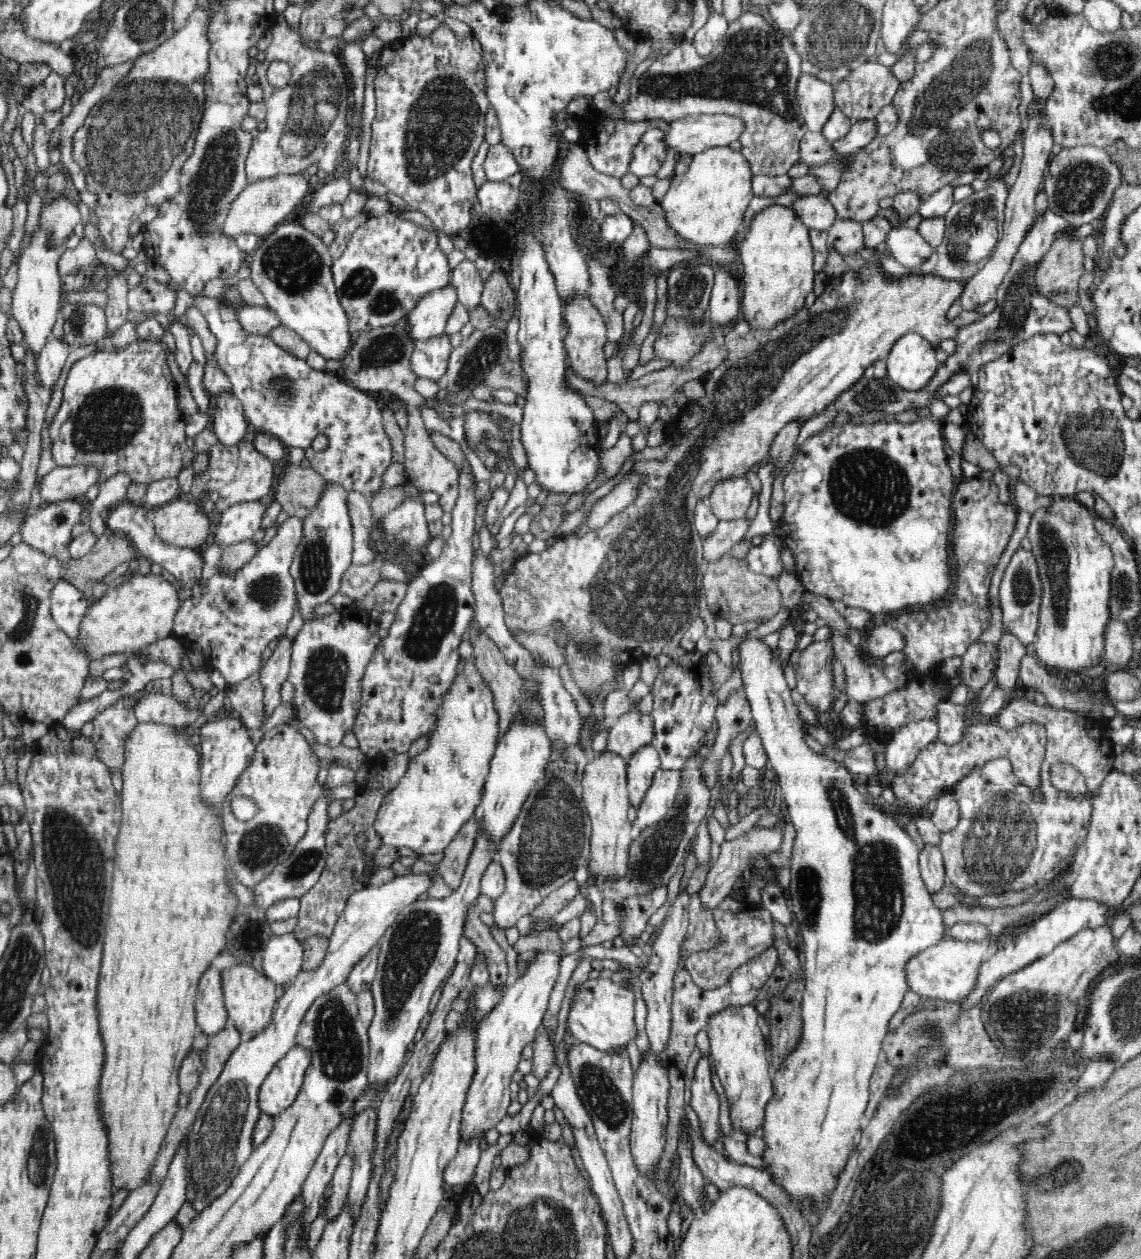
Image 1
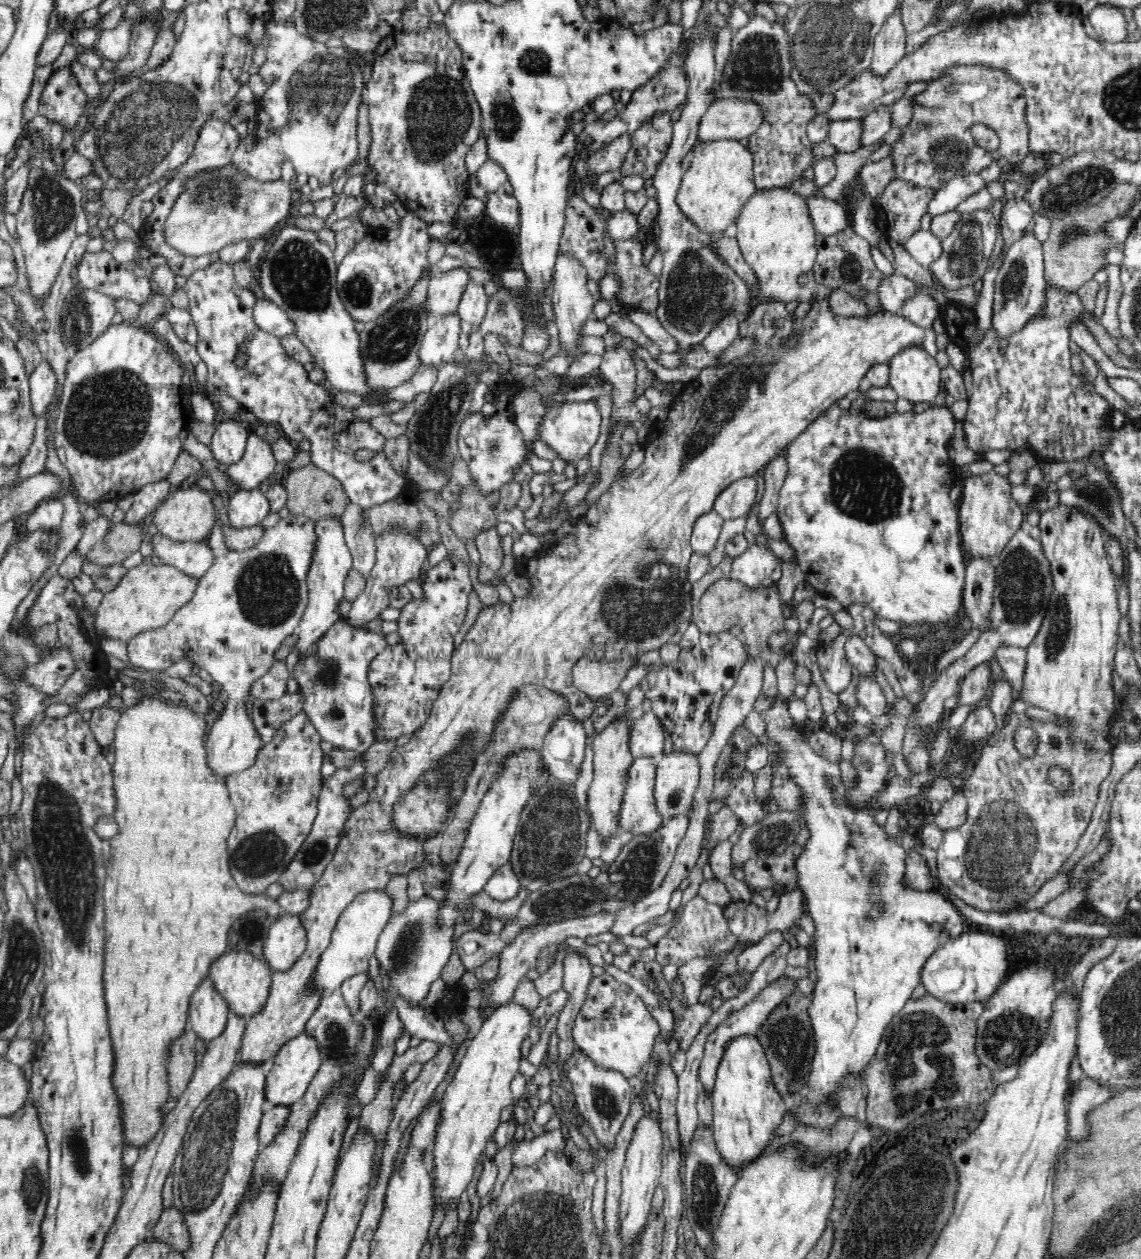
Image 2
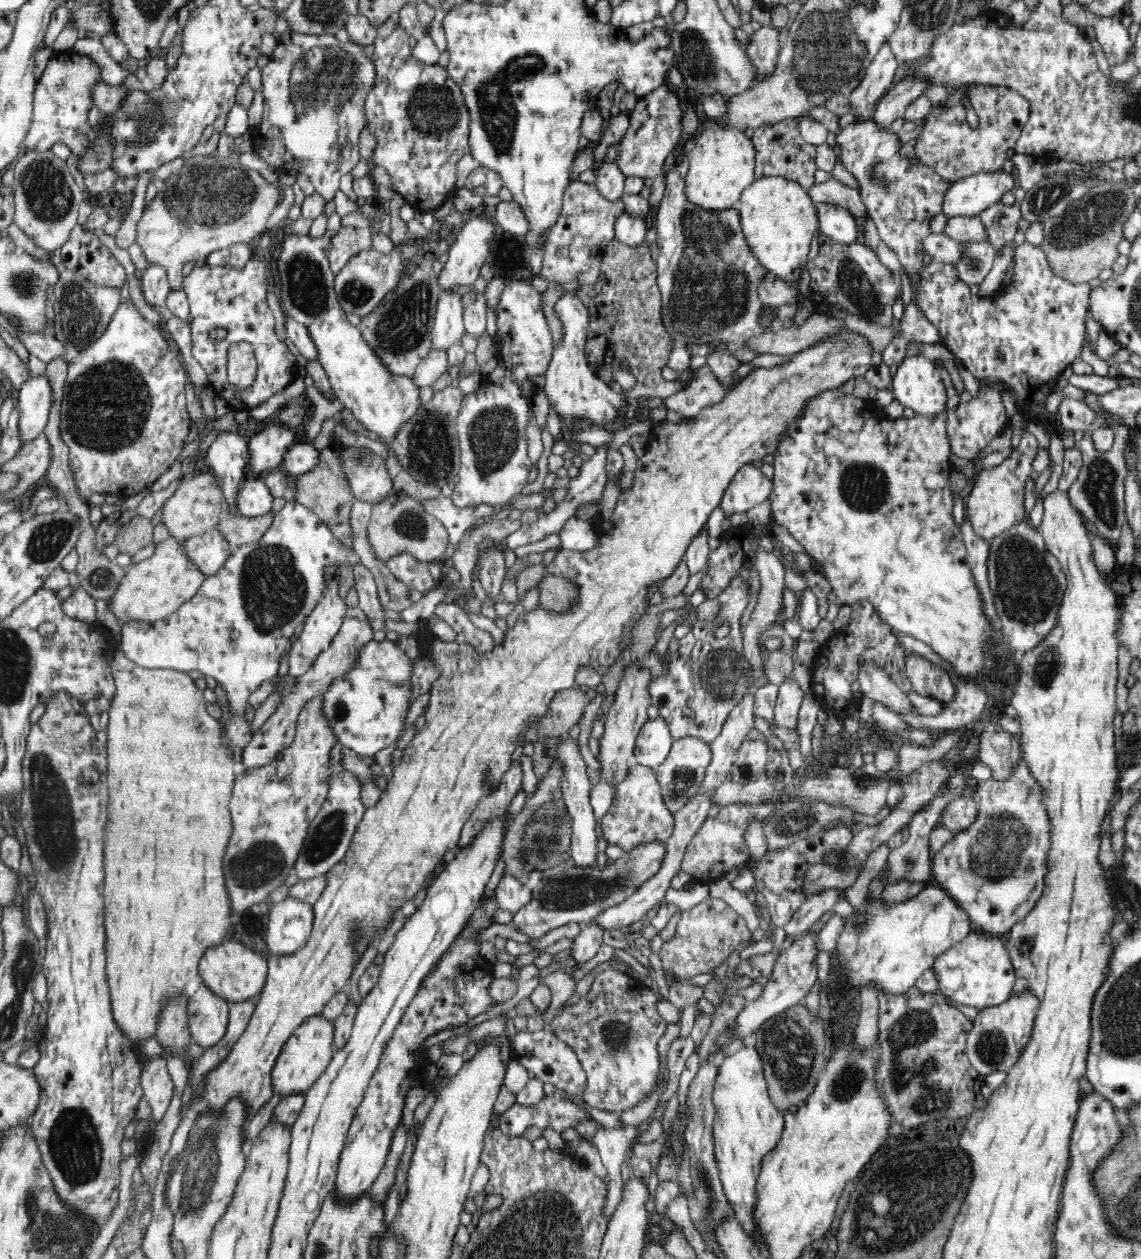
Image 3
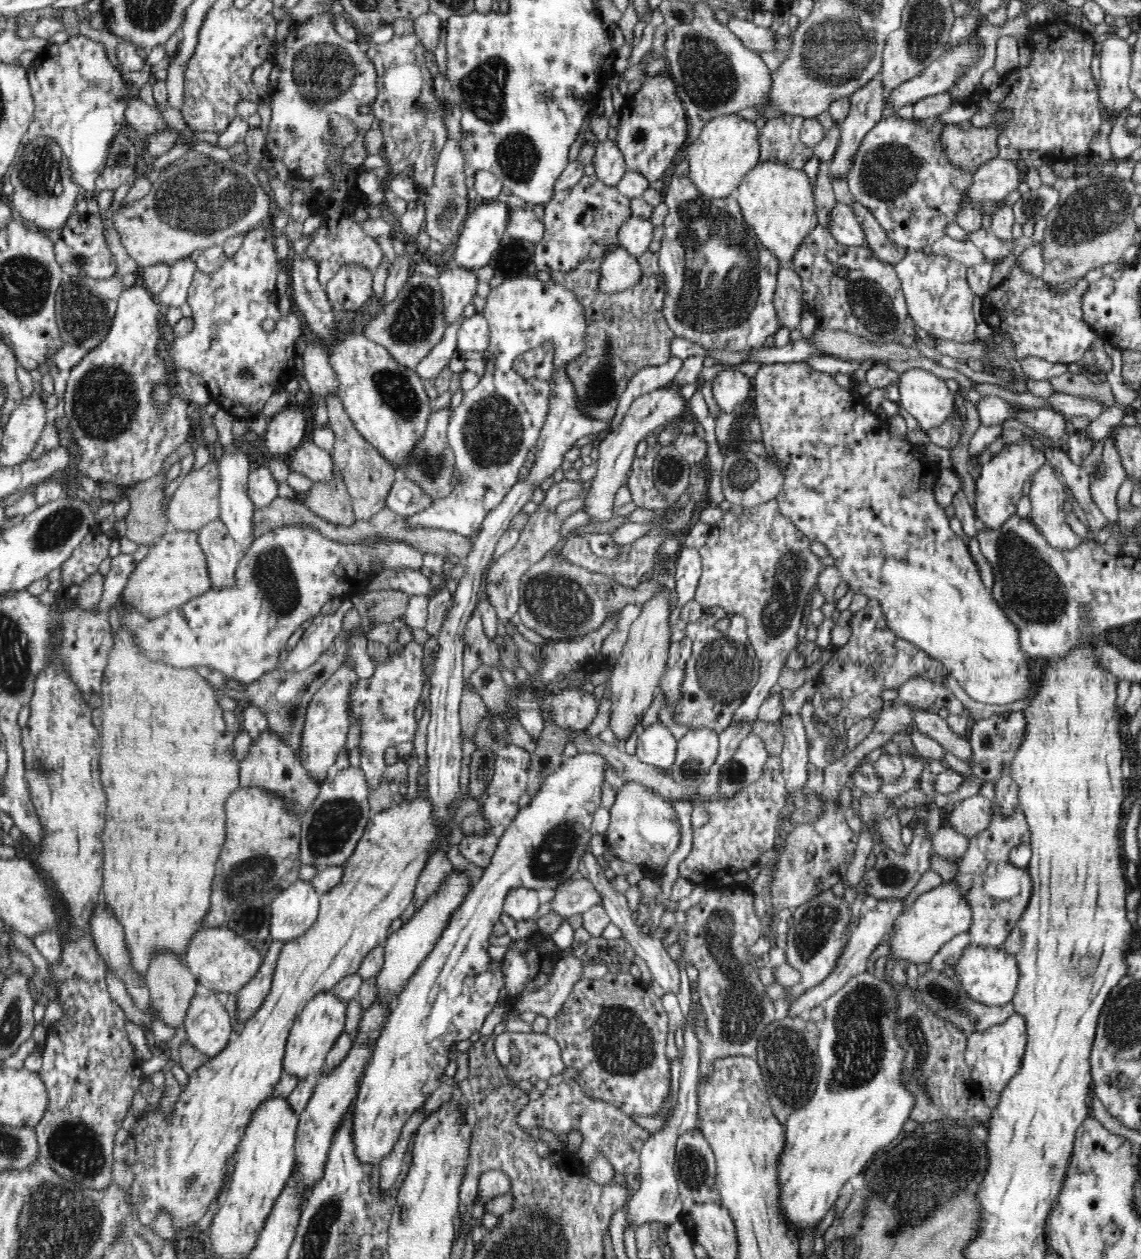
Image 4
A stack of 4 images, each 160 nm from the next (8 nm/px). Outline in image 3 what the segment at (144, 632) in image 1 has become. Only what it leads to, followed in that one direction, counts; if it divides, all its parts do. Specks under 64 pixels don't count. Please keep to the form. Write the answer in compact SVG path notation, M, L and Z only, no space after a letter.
M169 537L164 544L155 547L152 556L126 568L116 593L110 598L110 611L121 620L122 625L128 621L151 623L166 619L184 602L196 596L204 582L205 574L188 559L182 542Z

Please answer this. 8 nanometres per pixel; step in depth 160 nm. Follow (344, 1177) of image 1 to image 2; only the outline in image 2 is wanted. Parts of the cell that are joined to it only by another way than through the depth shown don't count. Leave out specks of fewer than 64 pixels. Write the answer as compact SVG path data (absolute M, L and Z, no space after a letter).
M382 1079L375 1098L361 1110L358 1129L372 1133L377 1141L385 1139L388 1126L392 1121L391 1112L393 1111L396 1084Z

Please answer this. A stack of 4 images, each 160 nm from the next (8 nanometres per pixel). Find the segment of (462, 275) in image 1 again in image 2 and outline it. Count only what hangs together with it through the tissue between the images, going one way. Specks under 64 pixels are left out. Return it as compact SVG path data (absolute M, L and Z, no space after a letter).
M470 280L462 293L457 313L461 320L469 322L474 328L477 328L484 320L488 300L483 285L475 284Z

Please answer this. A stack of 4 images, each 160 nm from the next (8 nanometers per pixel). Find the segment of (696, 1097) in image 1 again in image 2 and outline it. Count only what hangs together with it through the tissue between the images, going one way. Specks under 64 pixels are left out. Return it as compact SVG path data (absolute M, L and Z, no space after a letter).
M780 976L778 980L771 982L766 988L763 988L752 1002L748 1002L741 1010L734 1012L731 1016L728 1016L718 1027L716 1027L710 1036L706 1038L704 1044L704 1052L702 1060L699 1064L699 1080L703 1085L702 1092L706 1092L712 1095L712 1089L714 1087L717 1078L717 1068L724 1056L724 1050L728 1046L730 1040L738 1038L738 1036L755 1036L758 1032L758 1028L761 1028L761 1024L785 999L788 999L790 994L793 994L797 988L797 982L789 980L785 976Z

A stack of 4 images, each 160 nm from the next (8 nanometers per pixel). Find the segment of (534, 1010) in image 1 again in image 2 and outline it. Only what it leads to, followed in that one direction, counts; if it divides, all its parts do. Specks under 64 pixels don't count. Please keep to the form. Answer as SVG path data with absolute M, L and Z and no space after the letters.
M514 1000L496 1008L494 1012L484 1020L482 1027L467 1047L464 1058L460 1062L456 1074L452 1076L452 1082L446 1086L444 1096L439 1101L439 1123L432 1149L432 1165L429 1173L432 1179L433 1201L441 1204L445 1209L454 1204L460 1198L460 1194L468 1188L472 1182L476 1164L478 1164L486 1142L494 1134L500 1122L500 1112L504 1106L514 1104L516 1101L510 1089L512 1080L518 1074L521 1060L520 1046L522 1040L529 1034L532 1027L533 1013L528 1009L514 1003Z

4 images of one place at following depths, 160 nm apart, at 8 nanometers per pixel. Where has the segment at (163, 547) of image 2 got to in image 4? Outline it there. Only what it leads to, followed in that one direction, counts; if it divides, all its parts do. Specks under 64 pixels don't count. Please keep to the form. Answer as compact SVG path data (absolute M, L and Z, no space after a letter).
M220 519L198 531L198 543L206 557L211 586L218 590L234 586L234 574L242 553L236 550L236 542L230 538L227 527Z

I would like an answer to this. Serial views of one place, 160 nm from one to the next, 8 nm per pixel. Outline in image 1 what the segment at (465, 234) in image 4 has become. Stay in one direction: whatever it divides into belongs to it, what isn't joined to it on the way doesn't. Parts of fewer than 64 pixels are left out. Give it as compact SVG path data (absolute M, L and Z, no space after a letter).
M451 283L425 294L408 314L408 331L414 344L444 333L446 321L458 301Z

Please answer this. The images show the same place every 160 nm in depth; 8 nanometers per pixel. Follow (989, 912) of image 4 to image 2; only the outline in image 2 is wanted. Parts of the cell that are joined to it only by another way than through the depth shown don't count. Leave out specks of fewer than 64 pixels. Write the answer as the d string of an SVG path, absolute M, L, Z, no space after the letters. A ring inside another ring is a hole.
M1011 710L1007 714L1006 722L1004 728L996 730L992 735L989 736L989 742L984 746L979 759L975 762L974 771L970 773L970 777L963 780L963 784L960 792L966 797L967 802L967 816L966 822L955 829L949 829L948 831L943 831L943 839L940 846L936 851L936 872L938 872L938 878L941 885L948 888L956 898L964 900L968 906L981 910L982 912L998 912L1000 910L1010 910L1010 908L1018 908L1022 901L1027 901L1032 898L1040 890L1041 885L1048 882L1051 878L1056 876L1056 872L1064 866L1064 862L1071 857L1073 852L1077 849L1081 834L1089 825L1092 811L1095 809L1098 797L1099 797L1099 786L1103 783L1103 780L1110 774L1112 766L1112 755L1110 752L1100 752L1090 749L1088 745L1084 743L1074 743L1072 741L1072 736L1068 734L1068 730L1061 728L1060 725L1048 724L1044 722L1042 724L1036 724L1036 734L1040 736L1039 749L1035 751L1035 756L1032 758L1026 758L1023 760L1022 755L1018 753L1015 748L1015 735L1014 732L1020 726L1028 725L1030 719L1024 712L1015 712ZM1059 738L1060 746L1053 746L1053 739ZM1052 764L1057 764L1058 766L1065 766L1065 769L1070 772L1071 778L1073 778L1072 786L1069 791L1058 790L1054 788L1050 782L1048 782L1048 770Z

